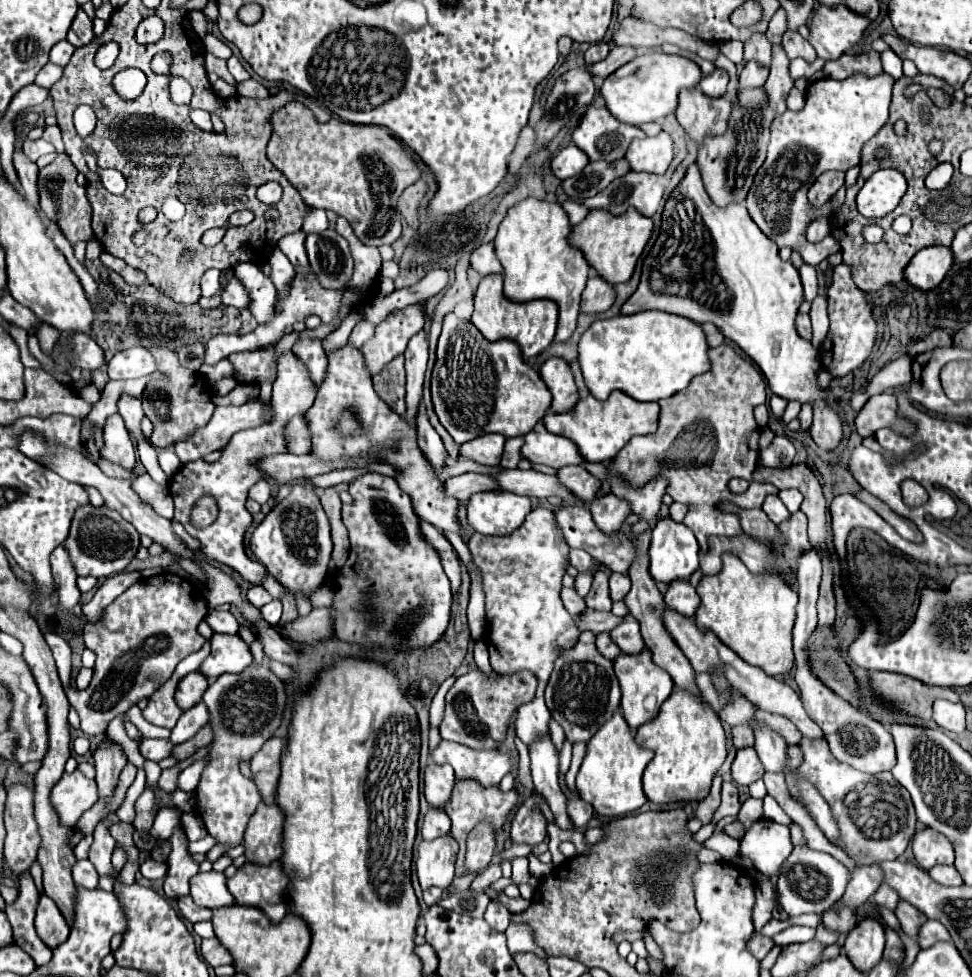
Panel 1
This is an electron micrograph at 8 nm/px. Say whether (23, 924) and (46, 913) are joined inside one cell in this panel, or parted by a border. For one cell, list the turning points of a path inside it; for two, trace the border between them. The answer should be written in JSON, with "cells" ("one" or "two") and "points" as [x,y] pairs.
{"cells":"two","points":[[40,896],[34,918],[35,931],[39,939],[52,950]]}

